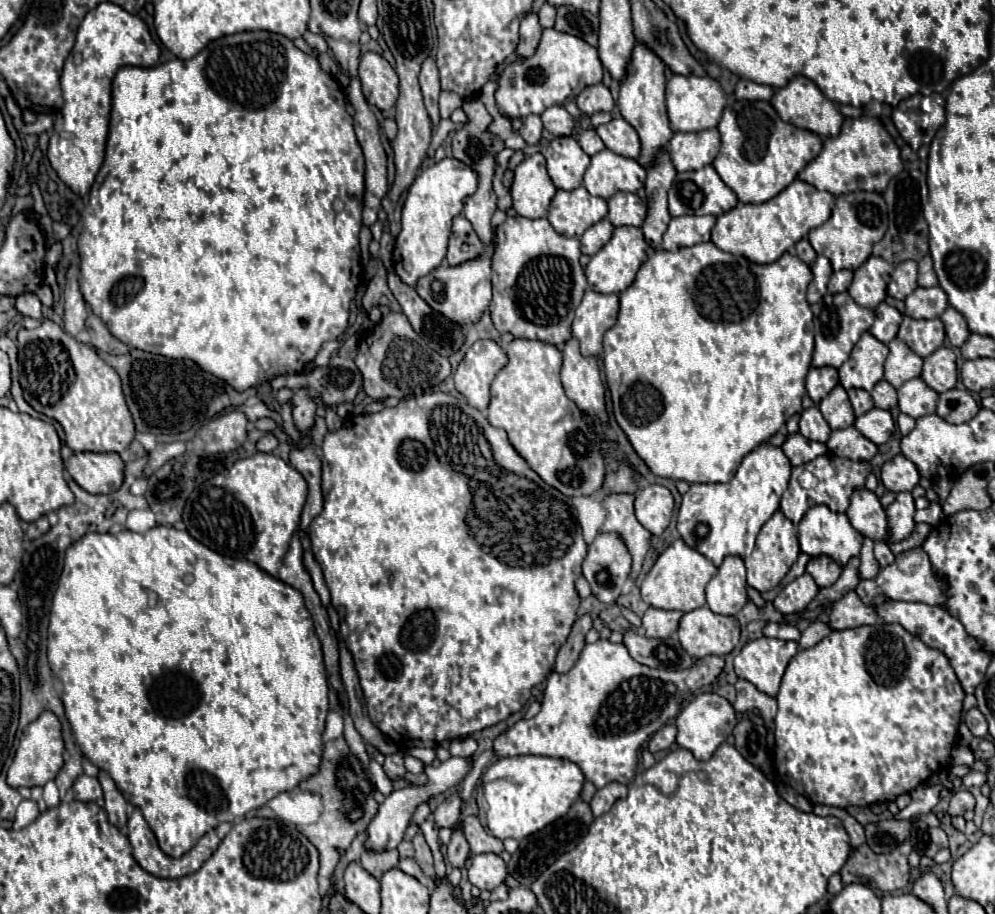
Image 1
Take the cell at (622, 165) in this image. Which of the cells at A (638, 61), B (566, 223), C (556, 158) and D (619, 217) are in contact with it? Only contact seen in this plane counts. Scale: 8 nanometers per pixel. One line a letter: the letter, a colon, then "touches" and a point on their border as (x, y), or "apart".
A: touches (641, 163)
B: touches (593, 195)
C: touches (585, 170)
D: touches (621, 191)

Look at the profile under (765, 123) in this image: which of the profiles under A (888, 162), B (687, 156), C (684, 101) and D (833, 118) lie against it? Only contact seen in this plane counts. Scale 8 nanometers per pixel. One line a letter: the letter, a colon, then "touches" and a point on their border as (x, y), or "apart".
A: touches (814, 157)
B: touches (720, 145)
C: touches (722, 112)
D: touches (792, 123)

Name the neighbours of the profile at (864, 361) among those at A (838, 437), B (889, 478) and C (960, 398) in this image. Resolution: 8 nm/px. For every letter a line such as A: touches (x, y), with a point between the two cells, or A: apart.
A: apart
B: apart
C: apart

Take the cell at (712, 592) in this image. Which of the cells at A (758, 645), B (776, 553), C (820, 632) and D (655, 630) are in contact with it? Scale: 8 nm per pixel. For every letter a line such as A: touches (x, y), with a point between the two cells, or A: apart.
A: apart
B: touches (746, 571)
C: apart
D: apart

